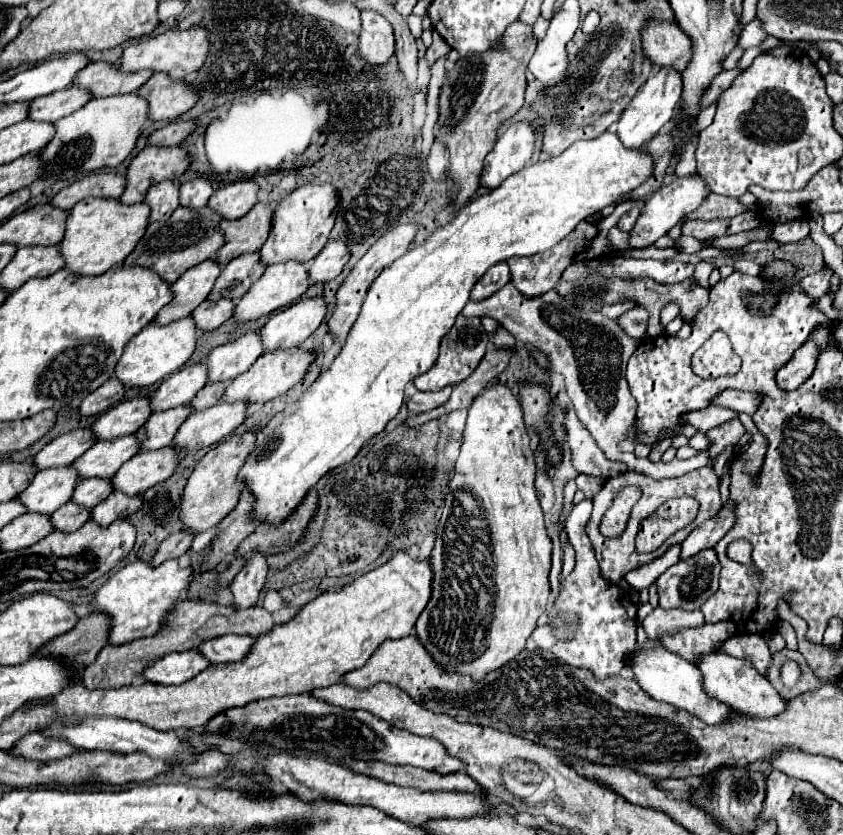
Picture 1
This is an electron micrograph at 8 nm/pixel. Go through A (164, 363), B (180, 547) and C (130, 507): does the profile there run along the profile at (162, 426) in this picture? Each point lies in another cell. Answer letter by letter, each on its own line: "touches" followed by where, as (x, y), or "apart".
A: apart
B: apart
C: apart

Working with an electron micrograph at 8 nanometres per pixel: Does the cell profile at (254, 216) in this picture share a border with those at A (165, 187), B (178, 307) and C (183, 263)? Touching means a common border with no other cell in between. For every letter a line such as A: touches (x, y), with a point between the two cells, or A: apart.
A: apart
B: touches (217, 263)
C: touches (222, 236)

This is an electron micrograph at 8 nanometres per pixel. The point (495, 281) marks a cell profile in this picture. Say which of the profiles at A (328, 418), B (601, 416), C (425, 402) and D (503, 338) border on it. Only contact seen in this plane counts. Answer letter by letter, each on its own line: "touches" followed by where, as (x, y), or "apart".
A: touches (483, 274)
B: touches (491, 294)
C: apart
D: apart

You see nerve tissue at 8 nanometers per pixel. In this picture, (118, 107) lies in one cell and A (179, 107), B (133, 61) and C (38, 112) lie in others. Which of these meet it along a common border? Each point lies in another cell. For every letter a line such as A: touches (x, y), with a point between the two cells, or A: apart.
A: touches (146, 104)
B: apart
C: touches (72, 111)

